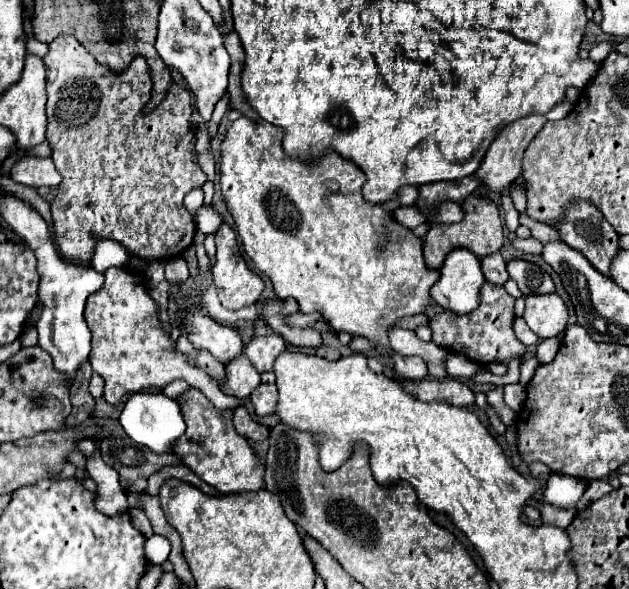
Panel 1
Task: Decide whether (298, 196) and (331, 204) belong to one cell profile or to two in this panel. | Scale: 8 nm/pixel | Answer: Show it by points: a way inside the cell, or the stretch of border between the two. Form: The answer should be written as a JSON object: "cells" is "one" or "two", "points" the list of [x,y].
{"cells":"one","points":[[318,209]]}

